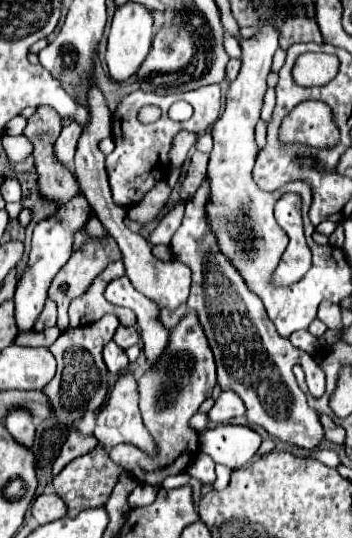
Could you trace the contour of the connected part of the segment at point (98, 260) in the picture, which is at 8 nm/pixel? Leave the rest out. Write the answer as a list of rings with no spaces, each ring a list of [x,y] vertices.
[[[107,237],[105,241],[93,241],[93,239],[87,239],[79,251],[75,251],[71,255],[71,259],[65,263],[65,267],[55,275],[51,287],[49,287],[49,299],[53,299],[59,307],[59,317],[57,317],[57,327],[59,329],[67,329],[69,327],[69,317],[67,317],[67,307],[71,303],[71,299],[75,297],[81,297],[89,285],[93,283],[93,279],[111,263],[111,261],[117,261],[121,257],[119,253],[119,247],[117,243],[113,241],[113,237]]]

